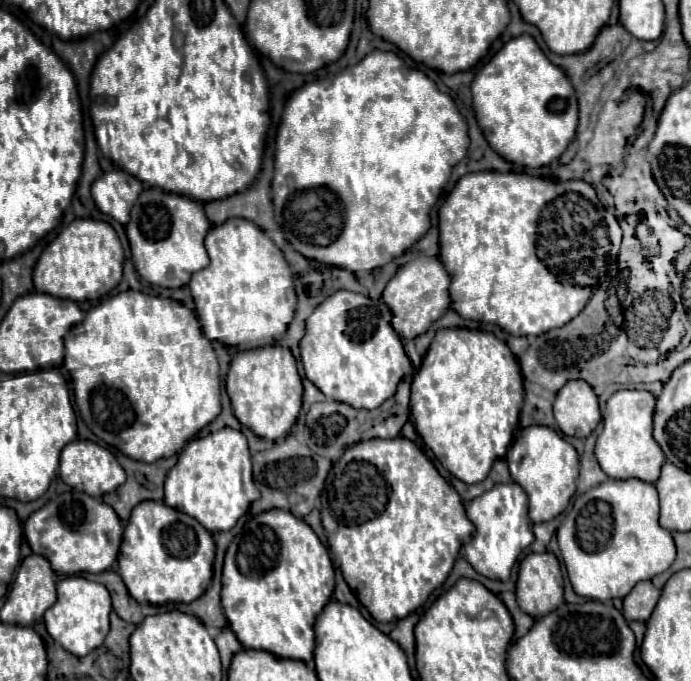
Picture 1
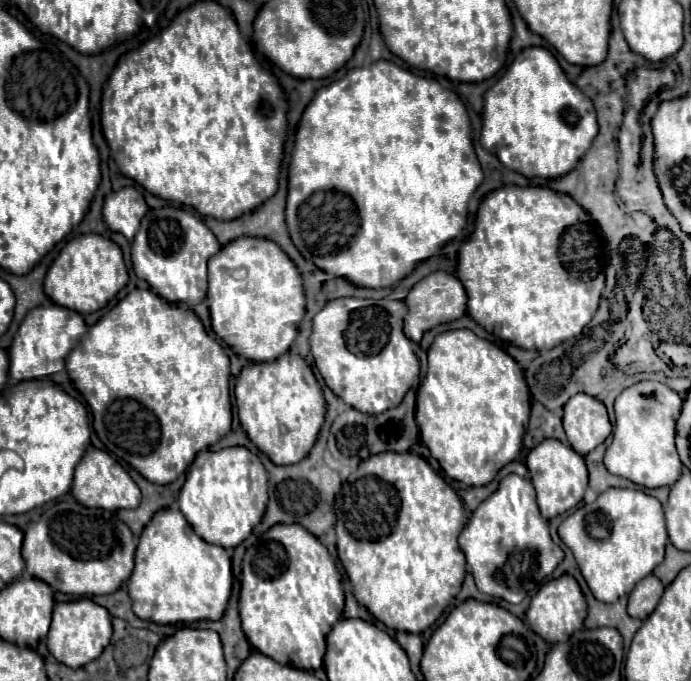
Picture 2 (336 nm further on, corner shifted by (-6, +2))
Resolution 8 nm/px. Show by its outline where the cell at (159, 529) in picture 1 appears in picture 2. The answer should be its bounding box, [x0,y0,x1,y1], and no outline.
[128,508,232,624]

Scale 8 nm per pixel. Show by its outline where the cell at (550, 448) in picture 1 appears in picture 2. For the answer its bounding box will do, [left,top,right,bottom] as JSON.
[526,438,588,520]

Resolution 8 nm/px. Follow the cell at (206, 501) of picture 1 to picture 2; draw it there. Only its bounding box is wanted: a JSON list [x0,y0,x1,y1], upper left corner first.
[178,446,268,548]

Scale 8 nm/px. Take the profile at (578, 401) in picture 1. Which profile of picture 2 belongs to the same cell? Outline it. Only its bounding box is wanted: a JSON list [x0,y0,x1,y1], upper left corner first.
[564,394,612,456]

